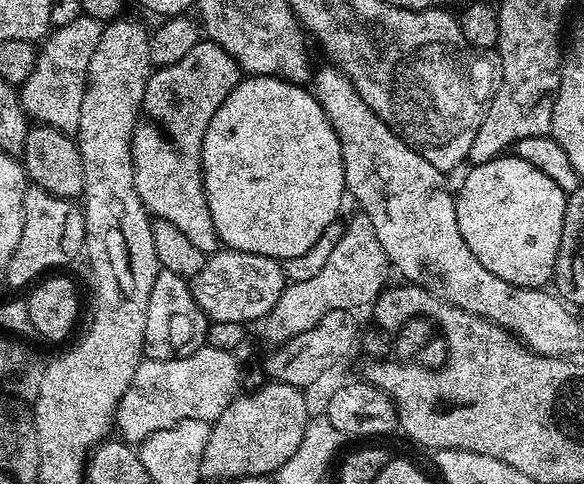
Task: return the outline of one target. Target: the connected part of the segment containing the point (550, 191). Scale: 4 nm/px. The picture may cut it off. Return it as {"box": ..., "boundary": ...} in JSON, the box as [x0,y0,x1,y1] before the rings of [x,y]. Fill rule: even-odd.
{"box":[456,153,567,287],"boundary":[[[515,153],[498,155],[497,158],[479,163],[468,168],[461,188],[456,188],[457,220],[459,233],[463,233],[463,241],[467,241],[467,249],[475,253],[479,265],[487,269],[487,273],[495,273],[495,277],[503,277],[516,287],[546,286],[553,277],[559,253],[559,237],[563,237],[563,213],[567,192],[559,189],[551,177],[546,177],[531,165],[528,159],[521,159]]]}

